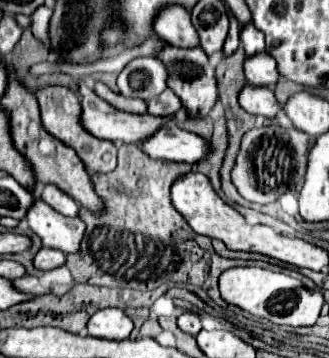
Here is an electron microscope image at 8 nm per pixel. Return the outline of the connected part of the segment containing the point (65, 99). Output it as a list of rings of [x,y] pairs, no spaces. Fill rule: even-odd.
[[[49,86],[49,88],[37,92],[37,100],[39,100],[41,120],[43,120],[45,130],[51,136],[55,136],[57,140],[61,140],[63,144],[71,146],[89,172],[111,172],[115,168],[115,164],[117,164],[117,146],[109,140],[99,140],[93,134],[89,134],[87,130],[83,130],[81,102],[79,102],[79,96],[75,92],[71,92],[65,86]]]

